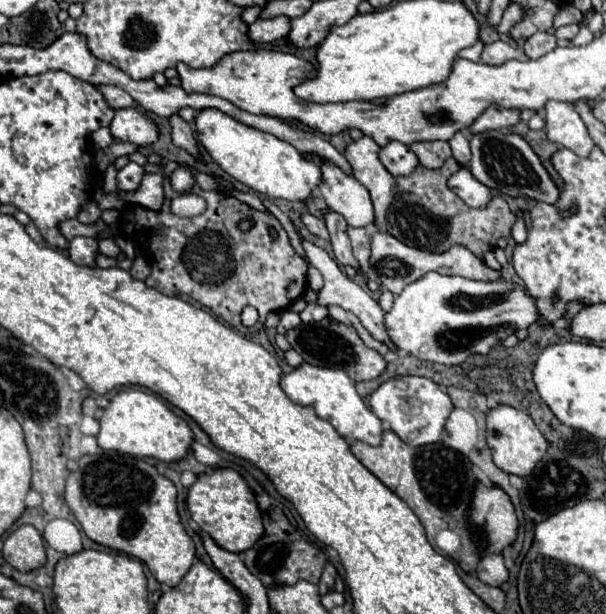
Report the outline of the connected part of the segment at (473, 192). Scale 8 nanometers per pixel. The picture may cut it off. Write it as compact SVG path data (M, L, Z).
M465 167L449 179L449 189L453 189L453 193L457 193L469 207L487 207L491 201L491 189L477 181Z

